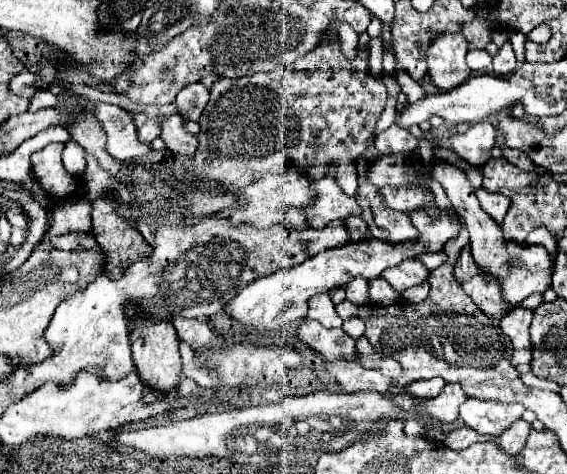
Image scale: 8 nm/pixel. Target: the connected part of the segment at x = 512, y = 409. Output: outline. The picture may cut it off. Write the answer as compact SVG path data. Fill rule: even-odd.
M468 399L460 407L460 419L480 435L502 435L524 413L520 403Z

